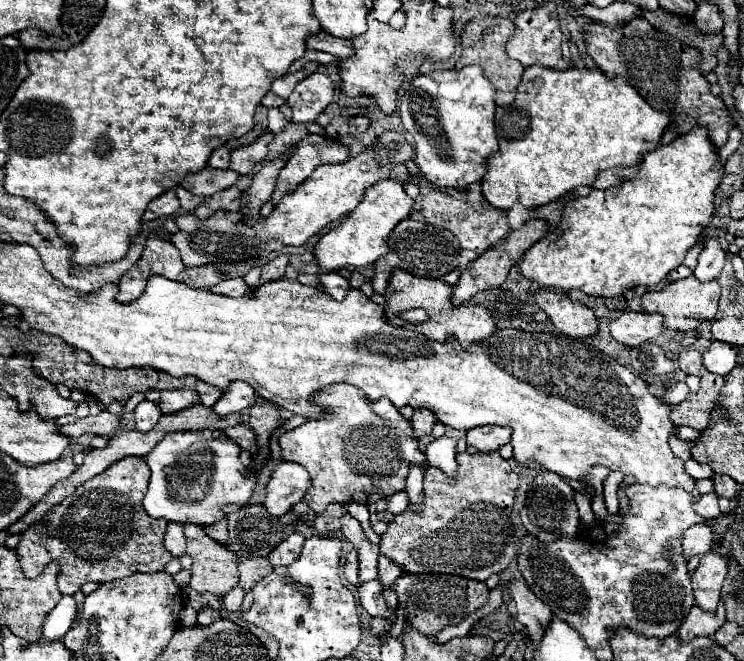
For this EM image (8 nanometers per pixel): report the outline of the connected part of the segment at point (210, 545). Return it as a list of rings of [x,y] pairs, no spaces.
[[[187,523],[183,527],[185,527],[185,537],[187,537],[187,553],[193,557],[193,567],[191,567],[193,577],[191,577],[189,587],[195,589],[197,593],[213,593],[217,597],[227,595],[239,583],[237,555],[231,549],[227,549],[225,545],[207,537],[203,527],[195,527],[193,523]]]

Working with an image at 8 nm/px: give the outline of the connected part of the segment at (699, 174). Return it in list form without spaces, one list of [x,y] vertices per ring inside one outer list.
[[[693,127],[687,135],[679,135],[675,141],[671,141],[669,145],[663,145],[655,151],[649,151],[643,159],[643,167],[641,171],[637,173],[635,179],[631,181],[625,181],[621,183],[619,187],[611,187],[607,191],[599,191],[599,189],[591,189],[589,197],[579,197],[579,199],[573,199],[567,203],[565,211],[563,211],[563,221],[545,235],[545,239],[537,241],[533,247],[529,247],[525,253],[523,253],[523,259],[517,263],[519,267],[519,273],[523,277],[527,277],[529,281],[535,281],[539,283],[539,287],[543,289],[561,289],[565,293],[573,291],[573,289],[579,289],[583,291],[585,295],[593,295],[593,297],[617,297],[621,295],[623,291],[627,289],[633,289],[633,287],[639,287],[639,285],[649,285],[649,287],[655,287],[659,281],[663,281],[671,269],[679,267],[685,259],[685,253],[689,251],[689,247],[693,247],[697,241],[699,241],[699,235],[701,231],[711,223],[711,215],[713,215],[713,195],[719,187],[719,181],[723,177],[723,167],[719,165],[717,161],[717,151],[715,147],[711,145],[709,137],[707,137],[707,131],[703,127]]]

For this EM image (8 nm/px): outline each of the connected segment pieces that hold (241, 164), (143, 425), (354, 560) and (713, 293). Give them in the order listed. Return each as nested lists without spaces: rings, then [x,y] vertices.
[[[263,133],[253,143],[243,145],[243,147],[237,147],[231,153],[231,165],[229,165],[229,169],[237,171],[241,175],[251,173],[257,163],[265,161],[265,157],[267,157],[267,145],[271,141],[273,141],[273,133]]]
[[[141,401],[137,405],[137,409],[135,409],[135,423],[137,423],[135,431],[139,431],[139,433],[151,431],[151,427],[155,427],[159,417],[161,417],[161,411],[159,411],[159,407],[155,403]]]
[[[351,551],[347,555],[347,563],[345,563],[345,577],[351,585],[359,585],[359,557],[355,555],[355,551]]]
[[[693,275],[673,281],[661,291],[649,291],[643,295],[643,309],[647,313],[661,313],[665,317],[665,327],[675,331],[691,331],[701,325],[701,321],[713,321],[717,315],[717,303],[719,303],[721,287],[719,281],[699,281]]]

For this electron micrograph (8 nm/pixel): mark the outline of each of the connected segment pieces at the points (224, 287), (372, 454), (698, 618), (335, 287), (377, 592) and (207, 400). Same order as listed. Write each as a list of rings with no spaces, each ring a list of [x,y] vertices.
[[[233,277],[233,279],[221,281],[219,285],[211,287],[209,291],[213,291],[213,293],[223,293],[223,295],[229,295],[229,297],[243,297],[243,295],[251,295],[255,289],[257,289],[257,287],[247,285],[243,277]]]
[[[337,383],[331,387],[325,387],[323,391],[317,391],[313,395],[313,403],[323,409],[323,417],[309,419],[303,425],[283,433],[279,437],[281,443],[281,457],[285,461],[295,461],[303,465],[313,481],[313,487],[307,491],[305,501],[315,513],[323,513],[329,503],[351,503],[359,497],[351,495],[363,495],[365,503],[371,503],[373,497],[369,495],[393,495],[397,491],[405,489],[405,479],[411,463],[425,465],[425,455],[419,449],[419,443],[413,435],[411,423],[399,413],[399,409],[387,398],[381,398],[372,402],[357,387]]]
[[[693,605],[685,623],[677,631],[677,639],[691,641],[695,637],[711,637],[723,623],[725,623],[723,605],[719,605],[719,609],[713,613],[707,613],[703,609],[699,609],[697,605]]]
[[[321,273],[321,275],[319,275],[319,279],[321,279],[321,283],[323,283],[325,291],[327,291],[333,299],[337,299],[337,301],[345,299],[345,297],[347,297],[347,293],[351,291],[349,281],[347,281],[345,277],[341,277],[339,273],[325,273],[325,275]]]
[[[377,579],[359,585],[359,601],[369,615],[373,615],[373,617],[381,615],[381,617],[391,619],[391,613],[387,611],[387,603],[383,599],[383,587]]]
[[[197,381],[195,391],[199,393],[199,401],[207,407],[213,407],[217,403],[217,399],[221,397],[221,393],[223,393],[223,391],[219,391],[219,387],[211,387],[209,383],[203,383],[203,381]]]

